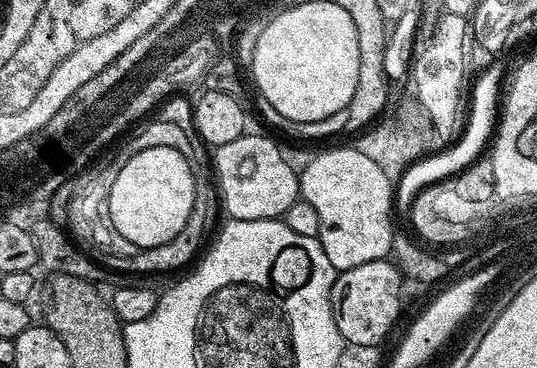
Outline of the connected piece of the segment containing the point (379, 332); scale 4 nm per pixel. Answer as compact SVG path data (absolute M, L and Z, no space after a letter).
M381 258L360 264L337 275L334 288L334 319L343 343L350 346L375 346L386 338L402 310L404 275L393 261Z

